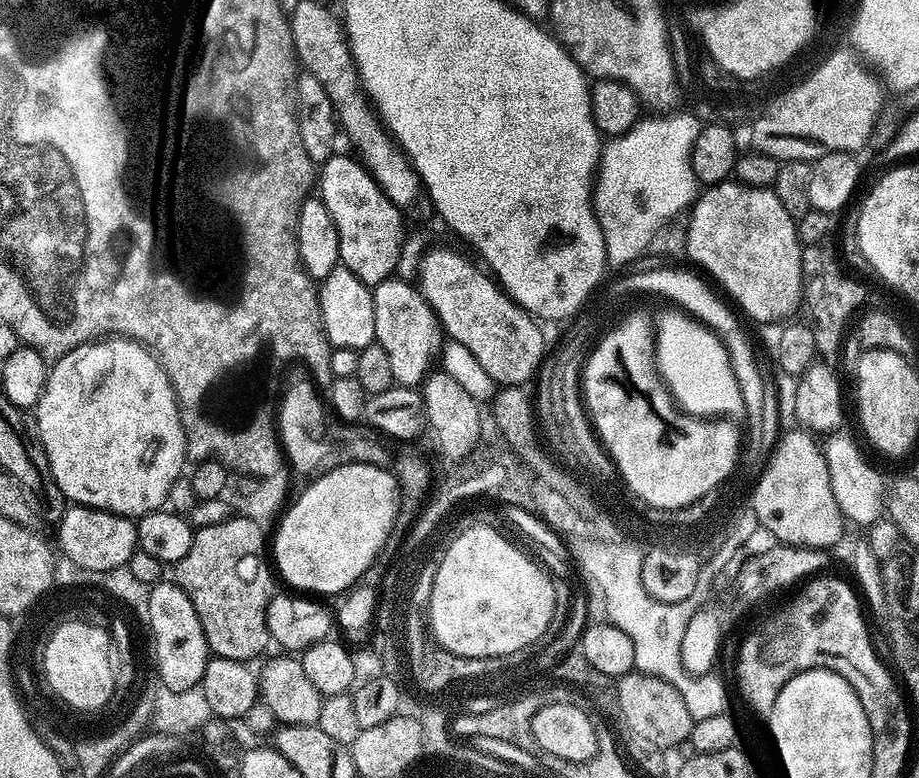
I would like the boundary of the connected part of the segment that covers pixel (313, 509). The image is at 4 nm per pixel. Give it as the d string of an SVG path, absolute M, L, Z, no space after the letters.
M351 464L335 468L322 478L312 481L296 501L292 500L287 505L283 513L284 521L276 532L275 571L284 575L286 583L296 587L293 589L303 590L308 594L347 592L367 573L364 571L375 562L376 555L384 552L384 543L391 534L392 523L396 518L397 487L396 477L388 468L369 464Z

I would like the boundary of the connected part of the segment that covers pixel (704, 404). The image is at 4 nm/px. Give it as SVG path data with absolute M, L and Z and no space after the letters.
M673 309L664 311L654 324L657 368L672 396L689 415L739 417L744 403L728 349L707 325L689 316L683 309Z

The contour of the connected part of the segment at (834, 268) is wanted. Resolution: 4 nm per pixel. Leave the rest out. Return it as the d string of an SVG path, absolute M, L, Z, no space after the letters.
M805 245L801 249L804 290L798 310L802 314L801 321L814 334L814 340L824 332L834 332L836 341L842 344L846 332L844 324L868 296L868 290L860 286L855 277L845 276L837 260L826 249L823 245Z

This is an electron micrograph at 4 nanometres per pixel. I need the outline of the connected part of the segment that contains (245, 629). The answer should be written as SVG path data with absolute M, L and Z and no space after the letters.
M236 514L217 525L197 527L186 558L174 566L174 583L190 598L213 657L252 662L270 645L266 614L274 595L274 572L269 557L264 557L264 536L265 529Z

